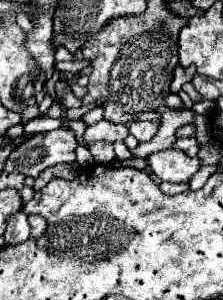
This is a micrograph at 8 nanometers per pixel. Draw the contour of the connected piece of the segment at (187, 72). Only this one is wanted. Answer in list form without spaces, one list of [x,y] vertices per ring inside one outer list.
[[[177,66],[177,68],[175,68],[175,78],[173,78],[173,82],[171,82],[171,92],[177,94],[185,82],[191,82],[191,80],[193,80],[193,76],[195,76],[193,66],[189,66],[189,68]]]

